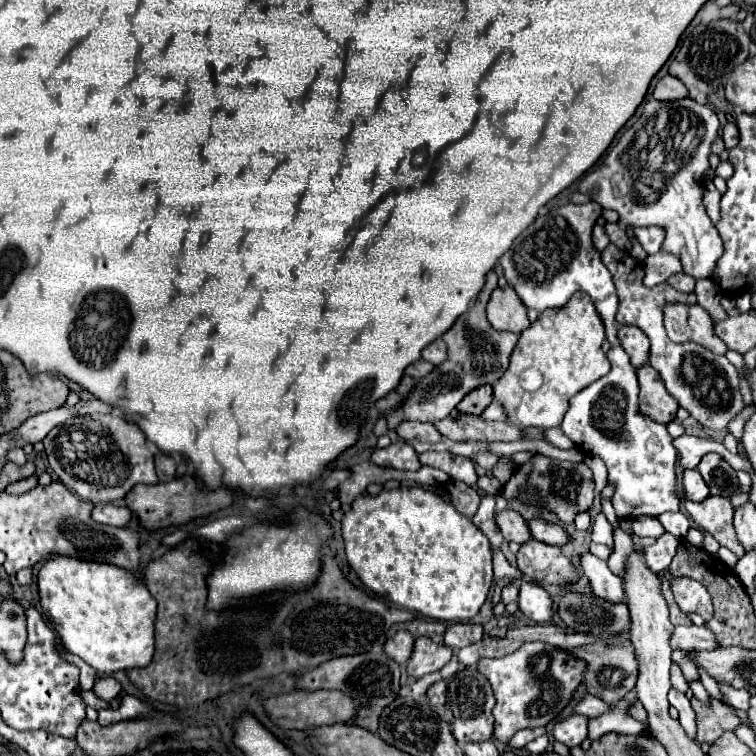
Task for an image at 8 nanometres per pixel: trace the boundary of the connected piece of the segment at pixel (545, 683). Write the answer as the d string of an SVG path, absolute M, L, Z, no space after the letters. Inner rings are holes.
M524 643L520 651L502 659L482 659L478 671L488 677L496 697L496 707L492 711L494 739L506 743L508 737L520 729L544 727L570 703L572 693L580 685L584 663L546 643Z

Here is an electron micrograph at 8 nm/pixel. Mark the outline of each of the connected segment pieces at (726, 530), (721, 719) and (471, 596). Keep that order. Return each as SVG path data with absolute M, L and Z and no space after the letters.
M710 495L708 499L694 503L684 499L684 507L692 521L702 529L708 531L722 547L728 547L736 557L744 555L744 549L740 547L734 527L732 527L732 517L734 517L734 507L728 497L716 497Z
M692 697L692 709L696 713L696 743L714 743L724 731L734 731L740 719L722 701L710 697L708 703Z
M404 487L404 491L400 491L400 489L384 489L384 491L380 491L380 495L368 495L368 493L358 495L354 499L354 503L352 503L352 509L342 517L342 539L344 539L346 559L348 559L350 567L356 571L358 579L364 583L364 587L368 587L372 593L388 599L390 603L394 603L394 605L398 605L402 609L420 613L420 615L430 617L430 619L454 621L454 623L470 621L480 611L480 607L486 601L488 591L492 587L492 551L490 551L490 543L488 543L486 535L468 517L460 515L452 505L440 501L438 495L430 491L424 491L420 487Z

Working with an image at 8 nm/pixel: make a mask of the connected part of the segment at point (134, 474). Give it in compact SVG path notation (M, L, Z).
M80 415L54 427L44 437L44 451L58 479L80 499L92 503L114 503L128 495L138 483L156 483L152 449L146 445L138 425L120 415Z

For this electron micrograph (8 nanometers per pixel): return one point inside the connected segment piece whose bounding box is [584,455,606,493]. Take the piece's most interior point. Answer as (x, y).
(595, 463)

